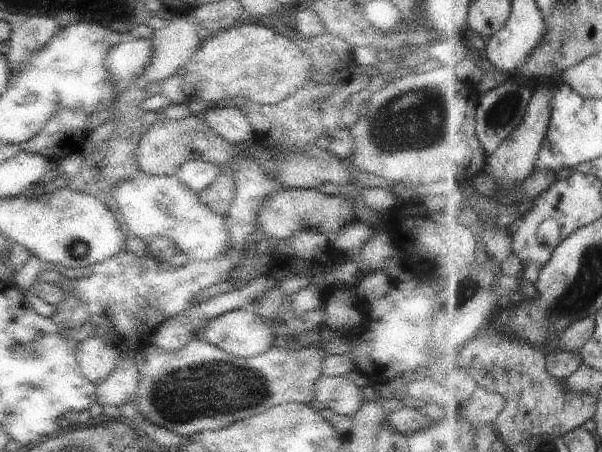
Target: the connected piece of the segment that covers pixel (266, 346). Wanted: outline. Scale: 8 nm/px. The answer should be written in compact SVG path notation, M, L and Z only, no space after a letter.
M251 309L231 310L210 319L201 336L220 350L242 358L267 353L275 343L270 325Z

